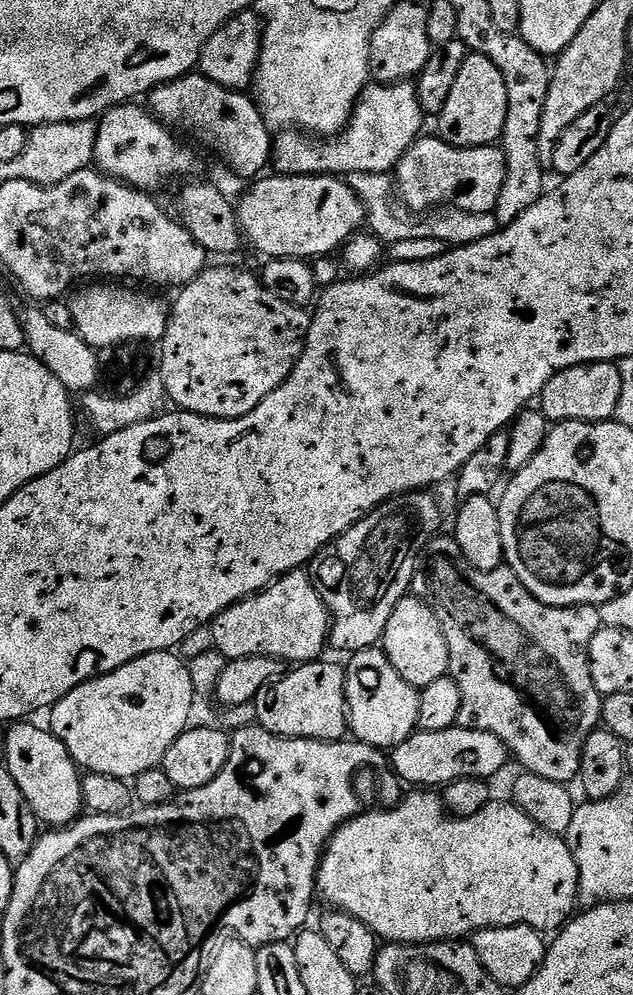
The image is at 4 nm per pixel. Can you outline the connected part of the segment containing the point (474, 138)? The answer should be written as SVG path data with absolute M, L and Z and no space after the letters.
M469 54L466 62L462 62L462 71L454 82L454 90L450 90L450 98L446 98L446 106L440 111L438 135L441 140L453 148L486 148L495 145L504 135L506 126L506 82L502 82L502 74L494 62L485 56Z

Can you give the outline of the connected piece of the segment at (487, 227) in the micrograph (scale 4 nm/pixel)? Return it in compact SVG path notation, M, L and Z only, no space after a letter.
M354 172L347 177L347 182L354 190L354 194L358 194L358 198L364 204L366 224L371 235L385 246L403 242L406 239L437 239L438 242L444 242L447 246L459 246L482 242L482 238L490 238L498 231L495 215L486 212L464 212L461 208L453 207L437 211L435 214L425 215L423 218L403 220L402 217L396 216L396 208L392 205L394 180L387 172L382 174Z

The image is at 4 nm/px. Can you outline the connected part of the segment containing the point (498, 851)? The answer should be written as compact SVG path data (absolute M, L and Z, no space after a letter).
M412 790L412 792L403 797L400 803L395 806L381 807L381 812L367 812L367 810L361 811L353 820L349 820L347 824L340 825L336 829L336 833L332 836L332 841L328 844L328 847L324 850L324 857L320 860L320 871L316 874L316 886L319 895L324 895L324 900L333 909L349 912L354 918L358 918L364 923L367 928L376 933L377 937L381 941L391 942L394 944L435 944L442 940L458 940L461 938L471 937L472 933L481 928L505 928L506 926L514 926L515 924L525 924L531 928L535 928L537 932L541 934L552 934L557 930L564 927L568 923L570 917L577 911L578 901L580 899L580 883L578 882L578 866L574 862L574 854L570 854L568 849L568 841L564 836L555 836L550 834L546 830L542 830L542 826L538 826L538 822L534 822L530 818L526 818L526 814L522 814L522 810L517 808L513 803L493 803L489 802L482 810L478 810L478 814L473 816L455 817L446 811L446 805L439 795L436 796L435 791L432 790Z

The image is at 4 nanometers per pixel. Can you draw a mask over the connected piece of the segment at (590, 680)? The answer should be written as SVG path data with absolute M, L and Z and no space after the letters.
M437 535L424 549L422 559L416 565L416 573L412 579L410 592L411 595L426 601L432 607L438 622L442 626L442 634L446 634L446 646L450 654L448 675L454 682L458 682L458 690L462 690L462 710L456 719L457 725L462 728L482 730L497 736L508 747L515 763L523 771L533 772L542 778L550 778L550 782L571 785L580 774L582 750L586 738L590 738L590 734L601 727L602 724L600 719L602 697L594 686L594 678L590 674L590 658L588 657L590 642L596 631L602 626L599 607L594 604L580 604L576 608L555 608L549 604L544 604L538 598L534 598L534 594L530 594L530 590L526 590L524 583L513 574L511 568L501 566L489 572L478 570L474 566L470 566L470 562L466 562L456 539L451 535L444 535Z

